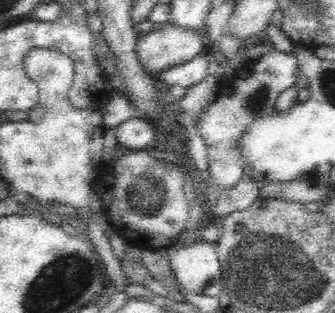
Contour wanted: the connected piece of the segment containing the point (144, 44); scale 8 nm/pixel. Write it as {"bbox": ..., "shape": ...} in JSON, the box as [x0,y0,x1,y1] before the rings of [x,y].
{"bbox":[136,23,209,76],"shape":[[[168,23],[159,30],[139,36],[136,51],[145,70],[157,76],[166,68],[208,53],[209,45],[204,30],[196,32]]]}

